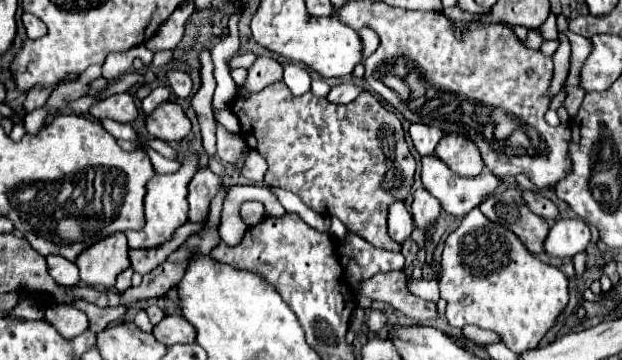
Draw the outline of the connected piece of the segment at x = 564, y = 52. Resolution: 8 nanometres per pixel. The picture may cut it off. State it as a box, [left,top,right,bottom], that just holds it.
[548,32,570,98]

